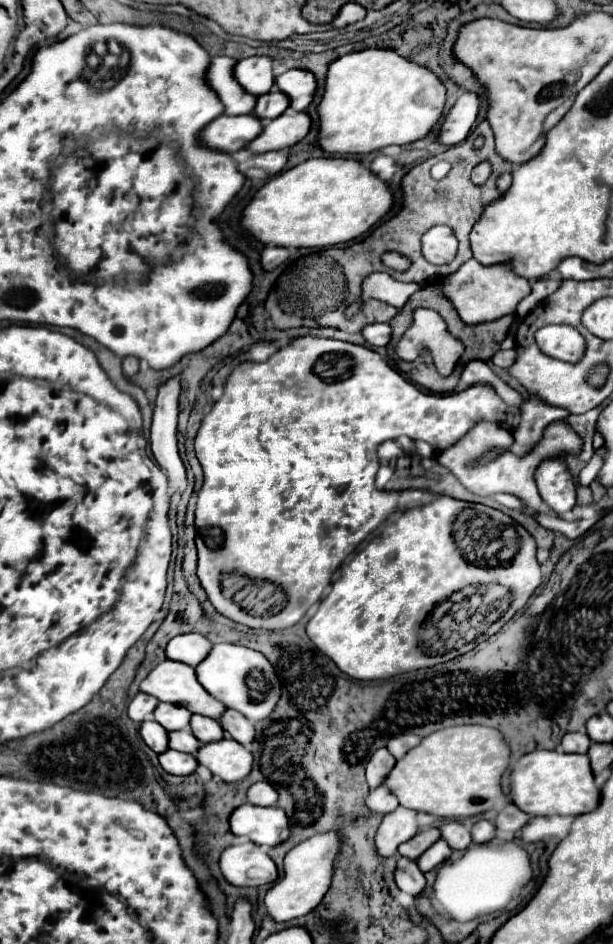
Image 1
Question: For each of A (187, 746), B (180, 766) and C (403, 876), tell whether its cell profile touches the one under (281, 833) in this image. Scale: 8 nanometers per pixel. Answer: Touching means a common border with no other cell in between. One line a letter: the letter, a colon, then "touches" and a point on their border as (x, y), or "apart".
A: apart
B: apart
C: apart

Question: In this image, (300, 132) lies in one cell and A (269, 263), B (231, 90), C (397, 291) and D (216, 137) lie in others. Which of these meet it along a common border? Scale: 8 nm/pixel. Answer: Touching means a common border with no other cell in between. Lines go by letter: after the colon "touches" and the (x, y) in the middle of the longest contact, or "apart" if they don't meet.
A: apart
B: apart
C: apart
D: touches (258, 135)

